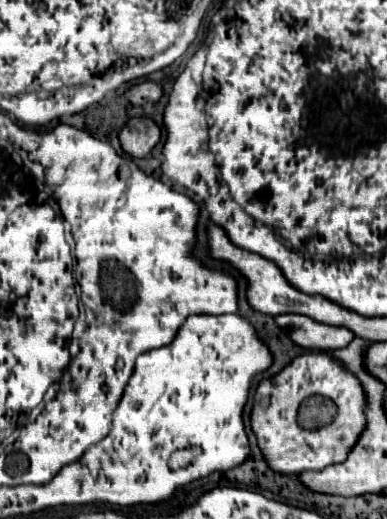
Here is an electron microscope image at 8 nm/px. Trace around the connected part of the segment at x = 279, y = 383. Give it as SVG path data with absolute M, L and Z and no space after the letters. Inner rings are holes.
M306 353L306 355L298 355L286 369L282 369L278 375L274 375L270 381L262 381L258 391L256 391L256 405L258 409L252 409L252 429L258 437L258 445L262 449L262 453L268 459L268 465L278 471L278 473L288 473L288 475L300 475L304 471L320 471L328 465L336 465L346 461L348 453L352 451L352 447L358 443L360 435L366 429L366 395L362 389L360 379L348 371L344 367L342 361L330 357L328 353ZM310 395L322 395L334 401L336 405L336 415L326 423L326 425L316 425L312 429L306 429L300 425L298 421L298 413L300 407L304 403L306 397Z

